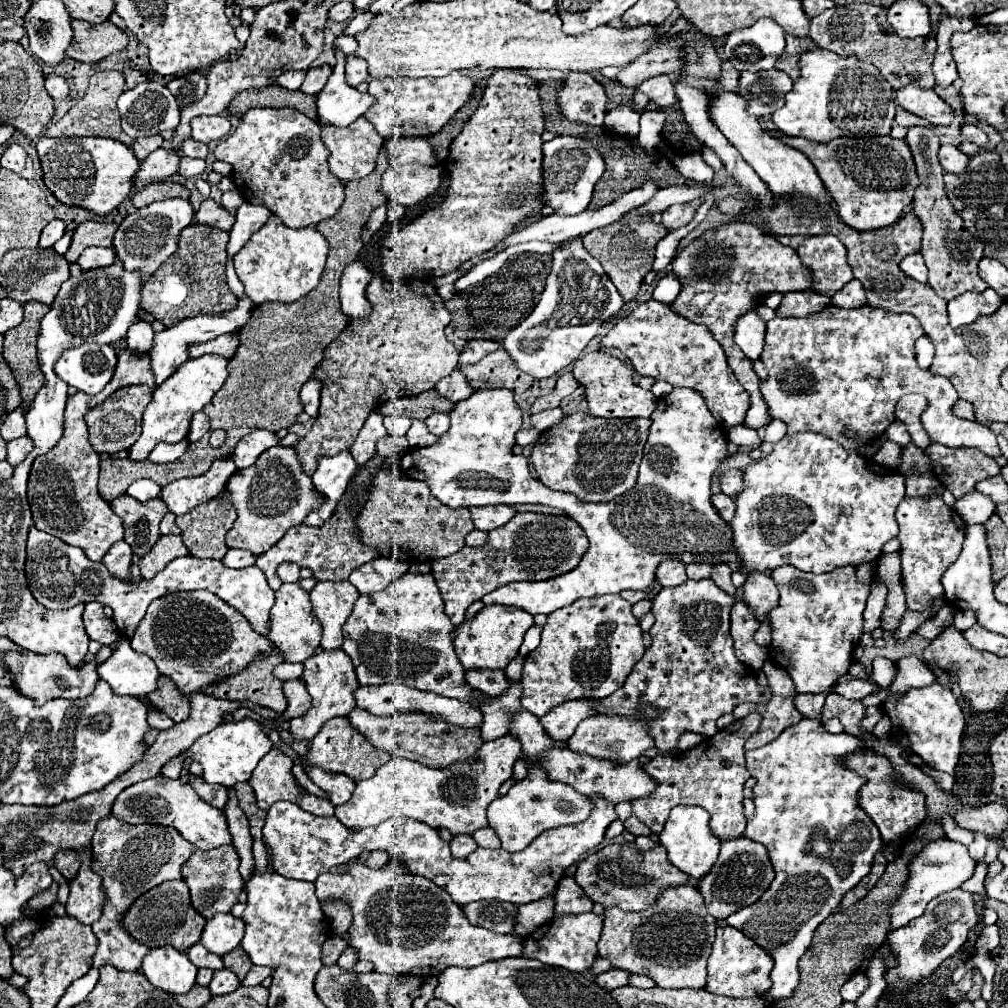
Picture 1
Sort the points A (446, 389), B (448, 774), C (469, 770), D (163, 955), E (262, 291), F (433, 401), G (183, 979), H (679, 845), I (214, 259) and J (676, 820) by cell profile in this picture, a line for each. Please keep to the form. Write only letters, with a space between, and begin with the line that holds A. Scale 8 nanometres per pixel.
A
B C
D G
E
F
H J
I

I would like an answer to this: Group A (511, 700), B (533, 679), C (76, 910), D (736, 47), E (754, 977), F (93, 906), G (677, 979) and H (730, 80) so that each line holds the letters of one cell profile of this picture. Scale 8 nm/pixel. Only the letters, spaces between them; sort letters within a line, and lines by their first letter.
A
B
C F
D
E
G
H

